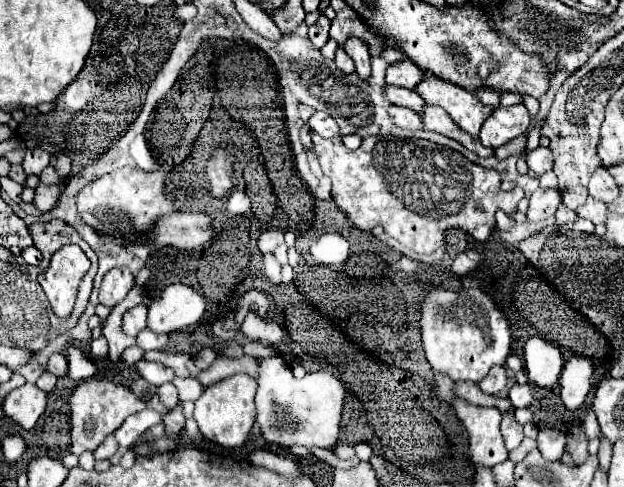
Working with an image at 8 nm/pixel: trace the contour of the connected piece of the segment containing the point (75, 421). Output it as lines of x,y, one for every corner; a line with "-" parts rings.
84,380
76,386
76,390
70,396
70,410
72,410
72,444
70,444
70,452
80,456
82,452
90,450
94,452
108,434
112,434
114,430
120,428
120,424
134,412
144,410
144,408
154,408
162,416
166,416
169,410
166,408
158,398
154,395
149,402
142,402
132,390
128,390
122,384
114,384
110,380

